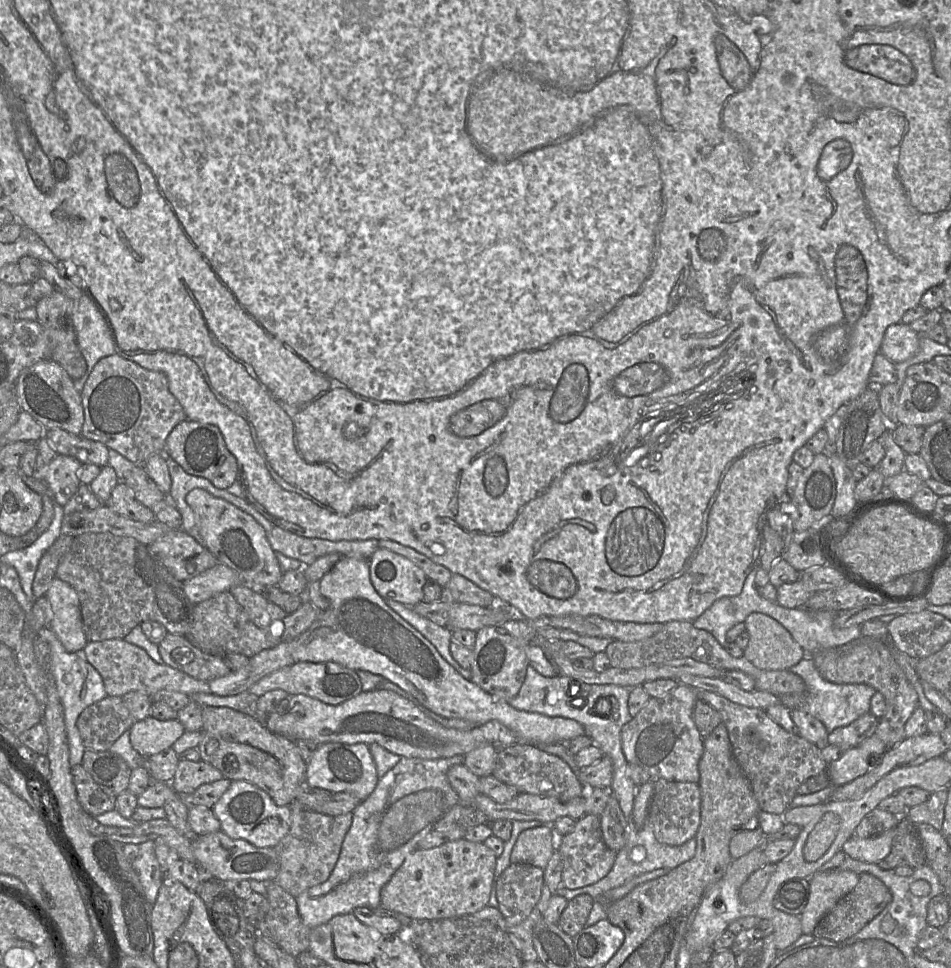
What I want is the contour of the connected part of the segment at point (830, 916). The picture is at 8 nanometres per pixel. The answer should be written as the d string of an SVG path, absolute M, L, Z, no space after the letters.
M869 873L859 875L854 889L843 896L836 905L819 921L815 927L816 938L842 941L854 936L872 919L881 913L891 902L892 894L888 887L877 877Z

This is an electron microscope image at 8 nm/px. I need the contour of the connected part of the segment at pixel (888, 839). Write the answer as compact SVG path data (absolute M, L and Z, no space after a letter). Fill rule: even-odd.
M895 827L869 838L851 837L842 850L847 856L866 863L878 863L891 851Z

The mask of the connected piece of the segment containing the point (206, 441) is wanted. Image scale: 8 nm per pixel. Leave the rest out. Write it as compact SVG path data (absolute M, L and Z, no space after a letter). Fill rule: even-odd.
M183 420L168 435L164 454L175 460L186 473L209 480L218 489L227 489L237 479L237 461L228 450L224 438L215 425Z

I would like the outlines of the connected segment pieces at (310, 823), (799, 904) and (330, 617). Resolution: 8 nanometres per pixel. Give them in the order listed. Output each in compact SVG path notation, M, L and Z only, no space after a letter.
M292 809L290 830L273 847L280 862L278 875L273 882L295 898L306 889L325 882L337 863L342 843L352 820L353 812L337 816L309 809Z
M793 878L783 883L773 900L775 908L799 916L808 902L809 881L809 878Z
M342 557L320 580L320 592L330 606L306 632L290 641L294 663L335 662L354 671L371 672L398 685L441 716L467 720L474 726L497 720L514 733L519 743L567 743L585 735L583 726L575 720L517 710L466 680L429 640L386 604L371 583L369 559Z

